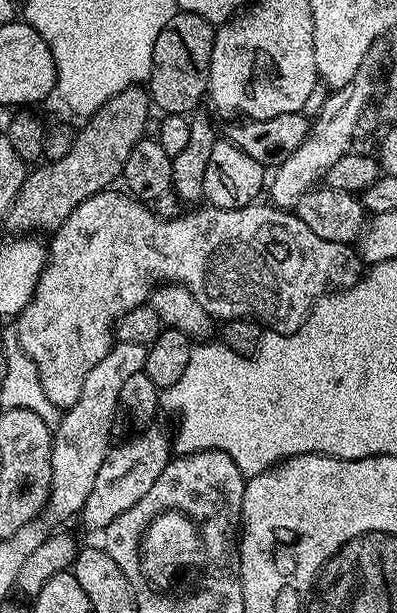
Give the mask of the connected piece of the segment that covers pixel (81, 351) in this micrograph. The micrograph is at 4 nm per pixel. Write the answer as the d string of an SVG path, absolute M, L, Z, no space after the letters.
M104 191L85 199L76 207L73 215L69 215L69 219L65 219L65 223L61 223L61 227L54 230L52 237L55 238L52 239L51 245L49 241L47 265L37 283L33 299L17 318L17 324L19 324L19 329L17 328L19 346L25 351L25 355L29 355L29 359L33 359L33 363L39 372L41 387L45 391L49 403L59 411L66 411L70 405L77 403L77 399L81 399L81 387L85 384L85 378L89 376L89 371L93 371L93 367L97 367L97 363L101 363L101 359L105 359L105 355L110 351L115 341L115 324L126 313L137 308L138 305L148 304L151 294L155 292L160 283L183 285L195 296L197 303L201 303L201 307L205 307L207 314L213 319L219 320L220 317L220 322L226 323L233 319L249 317L252 321L259 322L270 332L289 334L296 333L305 324L308 315L311 314L311 309L320 297L324 296L328 291L342 291L353 287L365 272L363 258L359 256L354 244L329 243L329 239L321 239L321 235L316 235L310 227L305 227L305 223L301 223L301 219L296 213L286 209L277 209L270 203L252 203L240 209L199 207L203 209L197 210L196 213L187 211L182 216L166 221L163 218L159 218L155 214L154 208L148 207L144 202L135 200L134 197L126 192L115 192Z

